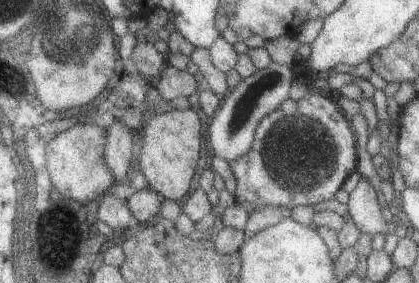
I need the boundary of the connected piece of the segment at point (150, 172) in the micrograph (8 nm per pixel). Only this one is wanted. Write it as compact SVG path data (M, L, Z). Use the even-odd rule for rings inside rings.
M181 104L169 112L153 115L143 126L141 137L143 146L136 163L149 190L155 191L163 199L180 201L189 190L201 150L201 122L197 112Z

